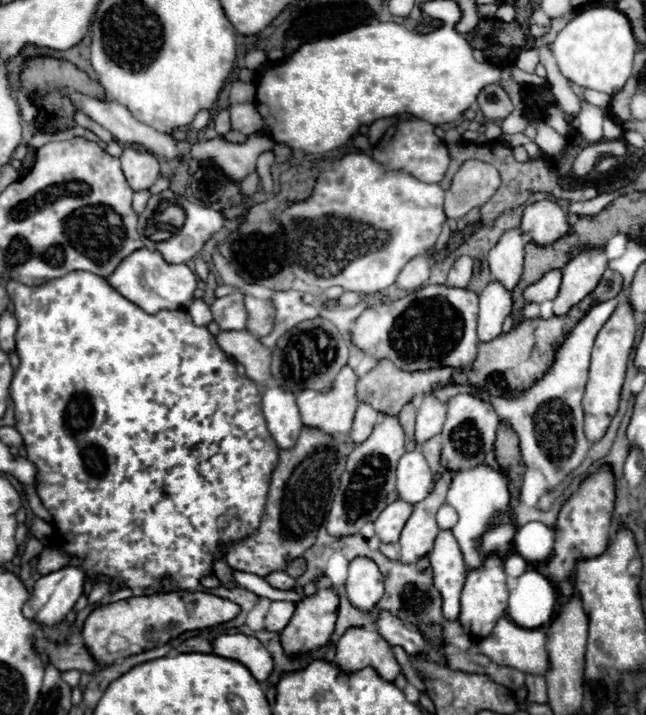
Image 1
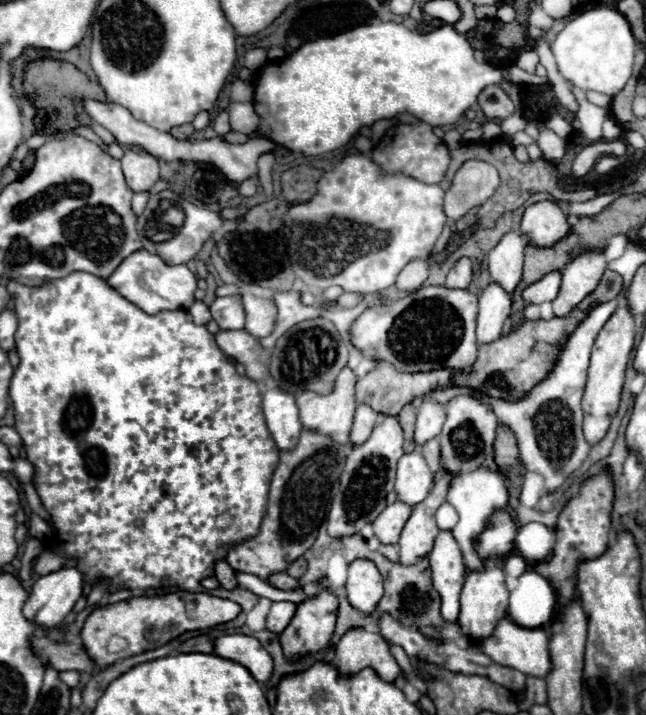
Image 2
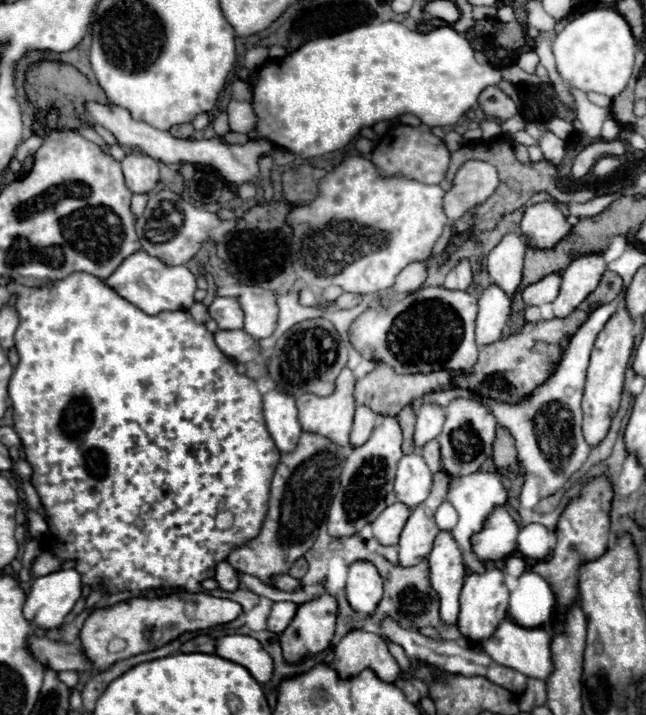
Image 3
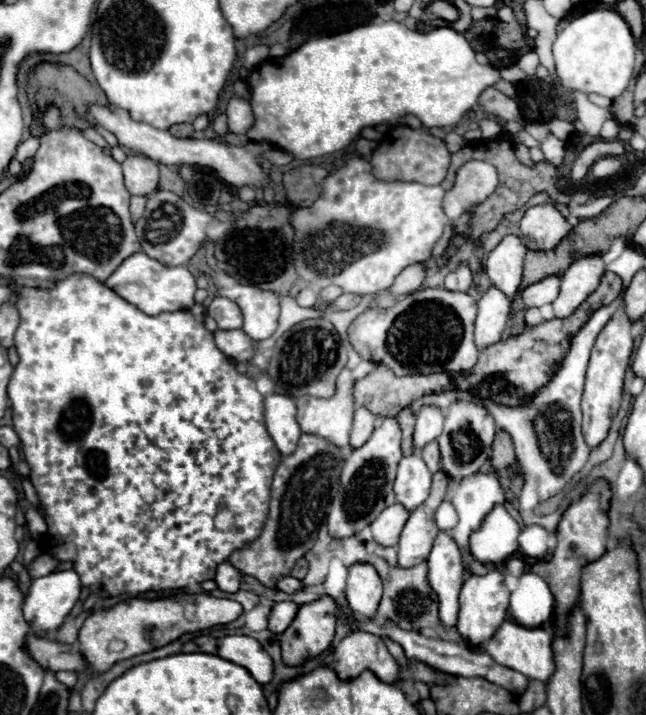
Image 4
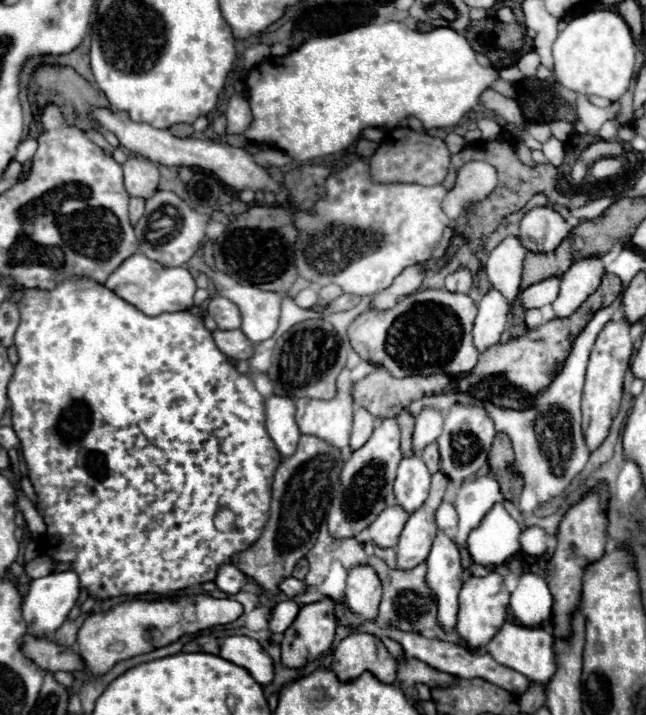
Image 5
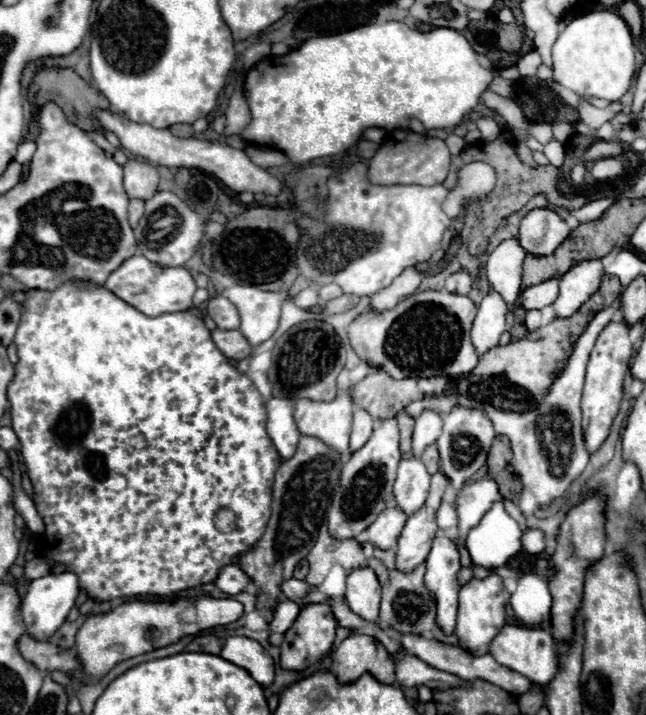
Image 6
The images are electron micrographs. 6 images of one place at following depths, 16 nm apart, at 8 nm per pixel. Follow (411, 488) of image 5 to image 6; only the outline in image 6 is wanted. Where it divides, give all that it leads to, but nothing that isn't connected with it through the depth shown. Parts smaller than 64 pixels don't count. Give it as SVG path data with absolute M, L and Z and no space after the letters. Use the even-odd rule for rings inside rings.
M416 456L404 458L398 466L398 478L394 482L394 496L398 506L412 516L418 508L424 506L430 488L430 474L424 462Z

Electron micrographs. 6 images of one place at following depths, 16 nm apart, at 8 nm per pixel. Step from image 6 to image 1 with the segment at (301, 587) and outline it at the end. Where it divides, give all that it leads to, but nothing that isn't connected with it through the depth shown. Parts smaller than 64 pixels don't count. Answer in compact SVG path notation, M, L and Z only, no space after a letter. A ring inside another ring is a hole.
M276 570L276 572L270 572L266 578L264 578L272 588L278 588L278 590L290 590L294 588L294 578L290 578L286 572L282 570Z

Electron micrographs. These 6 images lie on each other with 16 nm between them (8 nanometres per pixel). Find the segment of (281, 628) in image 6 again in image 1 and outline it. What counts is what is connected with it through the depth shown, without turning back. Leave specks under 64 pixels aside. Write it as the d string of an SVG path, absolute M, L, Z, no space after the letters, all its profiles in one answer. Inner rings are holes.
M270 602L270 608L264 618L264 630L270 632L282 632L288 620L292 618L294 612L294 602Z

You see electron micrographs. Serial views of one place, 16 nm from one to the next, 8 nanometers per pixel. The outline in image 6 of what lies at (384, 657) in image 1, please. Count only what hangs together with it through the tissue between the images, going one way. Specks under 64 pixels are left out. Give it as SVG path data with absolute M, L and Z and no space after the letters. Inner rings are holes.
M352 632L332 654L330 670L340 682L354 682L366 670L384 684L396 682L396 666L380 640Z

